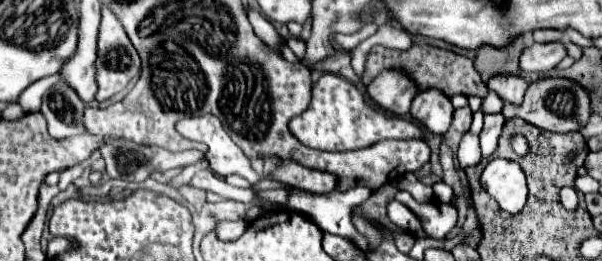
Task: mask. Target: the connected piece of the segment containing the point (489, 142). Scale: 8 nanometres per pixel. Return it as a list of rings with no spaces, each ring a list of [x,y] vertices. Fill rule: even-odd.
[[[484,115],[484,129],[480,133],[480,149],[482,157],[490,157],[498,149],[498,137],[504,125],[504,117],[498,115]]]

